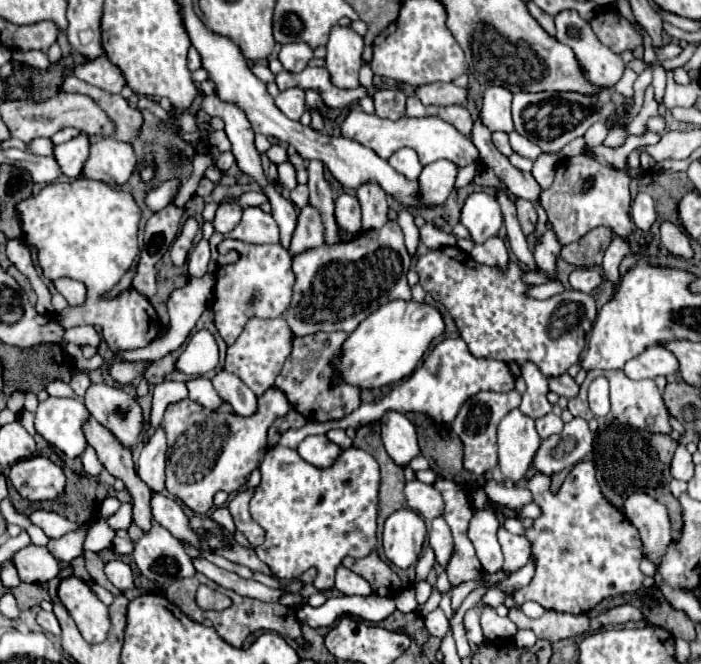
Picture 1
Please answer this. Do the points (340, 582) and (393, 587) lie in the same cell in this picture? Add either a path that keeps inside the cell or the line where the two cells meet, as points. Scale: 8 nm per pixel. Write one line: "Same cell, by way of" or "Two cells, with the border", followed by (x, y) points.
Two cells, with the border (342, 564), (347, 569), (351, 569), (351, 571), (363, 577), (363, 579), (366, 579), (373, 593)

